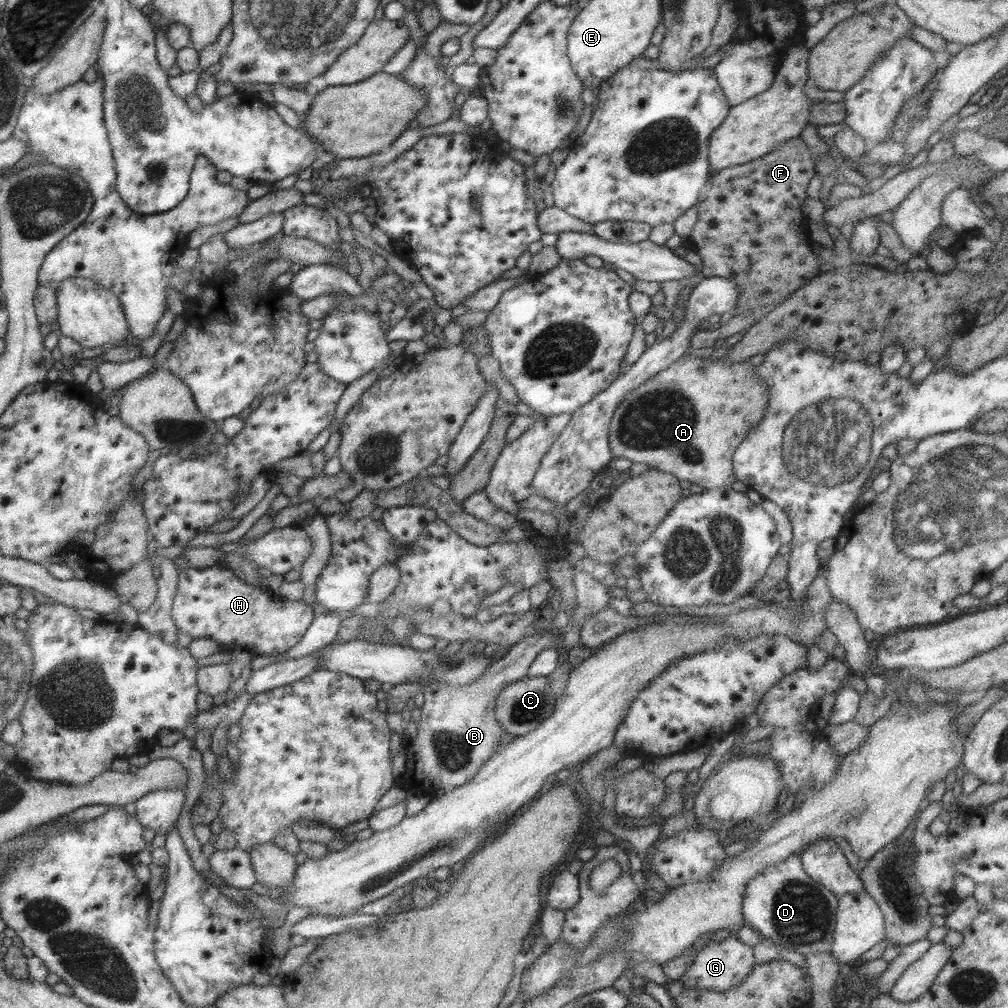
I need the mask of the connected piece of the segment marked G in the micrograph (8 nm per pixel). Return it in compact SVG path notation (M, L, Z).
M729 936L720 941L710 940L707 944L694 951L693 962L678 979L685 988L725 991L741 983L747 977L753 965L755 965L753 947L743 944L734 936Z

